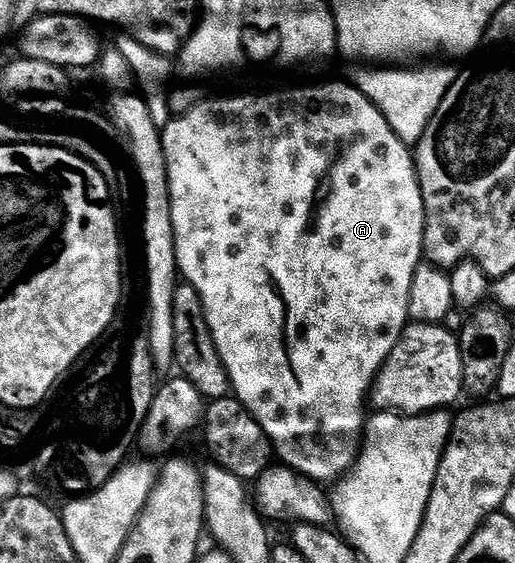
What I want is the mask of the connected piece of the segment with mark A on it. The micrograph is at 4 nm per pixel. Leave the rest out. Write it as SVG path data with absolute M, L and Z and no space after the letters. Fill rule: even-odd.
M351 81L324 82L321 86L300 86L297 90L280 90L277 94L236 94L233 98L220 98L217 102L204 100L192 106L191 109L177 113L174 118L176 119L168 127L163 127L162 137L165 164L168 167L169 202L172 209L173 244L176 246L177 271L187 285L196 289L196 294L200 298L204 318L208 321L208 330L212 333L212 342L216 345L216 351L220 354L222 364L228 373L231 393L252 413L254 420L258 420L258 424L266 432L268 439L272 441L275 457L283 465L311 479L316 484L332 481L335 483L343 479L356 464L356 459L362 449L362 435L366 425L364 402L366 406L366 399L371 395L372 386L376 383L381 368L386 364L390 352L394 352L402 332L410 324L408 317L410 284L414 280L414 272L422 265L424 258L424 201L420 191L420 181L416 179L416 160L413 151L409 143L403 142L394 132L394 128L390 128L386 116L382 116L380 109Z

